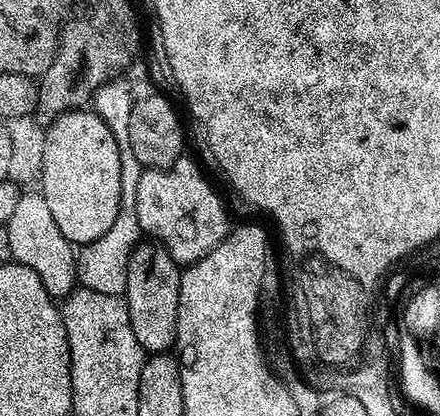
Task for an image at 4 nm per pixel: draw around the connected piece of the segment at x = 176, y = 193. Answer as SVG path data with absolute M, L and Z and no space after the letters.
M189 156L176 159L167 170L143 169L136 188L136 216L140 220L142 234L157 240L179 264L199 262L216 244L226 239L232 229L232 221L226 215L226 206L214 186L202 175L202 170Z

